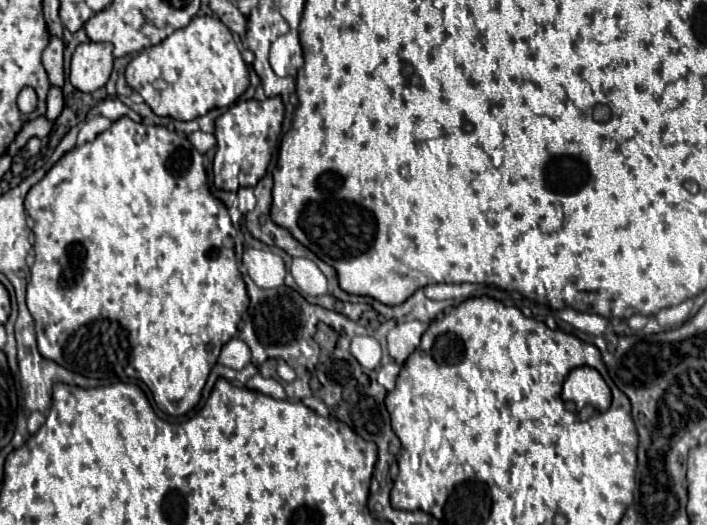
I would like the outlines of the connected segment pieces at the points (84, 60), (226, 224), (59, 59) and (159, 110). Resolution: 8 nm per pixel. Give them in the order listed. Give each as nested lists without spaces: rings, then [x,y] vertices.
[[[80,43],[70,61],[70,83],[82,93],[94,93],[106,85],[112,73],[110,43]]]
[[[122,117],[122,119],[114,121],[114,123],[110,125],[110,129],[106,129],[104,133],[100,133],[92,143],[84,143],[82,147],[74,147],[72,151],[68,151],[68,153],[66,153],[66,155],[64,155],[64,157],[62,157],[62,159],[60,159],[60,161],[58,161],[58,163],[48,171],[48,173],[46,173],[46,177],[44,177],[38,185],[34,185],[34,187],[28,191],[26,201],[24,201],[24,207],[26,207],[28,215],[30,215],[30,219],[34,221],[32,231],[34,231],[34,235],[36,235],[36,243],[34,243],[36,261],[34,261],[32,269],[30,269],[32,275],[30,275],[30,281],[28,281],[26,287],[26,304],[28,309],[30,309],[30,315],[34,317],[36,337],[38,337],[38,351],[40,351],[40,355],[46,357],[46,359],[50,359],[50,361],[56,361],[58,365],[70,369],[70,371],[74,371],[74,373],[78,373],[78,375],[84,375],[84,377],[108,379],[108,381],[112,381],[112,383],[126,381],[126,379],[140,379],[140,381],[144,381],[146,387],[152,391],[156,407],[158,407],[160,411],[164,411],[166,415],[182,417],[182,415],[186,415],[188,411],[192,411],[192,409],[198,405],[198,401],[200,401],[200,393],[202,393],[202,389],[204,389],[204,385],[206,385],[206,379],[208,379],[210,369],[214,367],[214,363],[216,363],[216,359],[218,359],[218,355],[220,355],[222,345],[228,343],[228,341],[236,335],[236,331],[238,331],[238,321],[240,321],[240,317],[242,317],[242,313],[246,311],[246,307],[248,307],[250,301],[248,301],[248,295],[246,295],[246,285],[244,285],[242,275],[240,275],[240,271],[238,271],[238,263],[236,263],[236,255],[234,255],[234,243],[232,243],[232,239],[230,239],[230,236],[236,236],[237,230],[233,228],[232,231],[232,223],[228,209],[227,207],[224,207],[224,203],[219,199],[212,197],[210,189],[208,189],[208,179],[206,179],[206,171],[204,171],[202,155],[194,149],[194,145],[190,143],[190,139],[184,137],[184,135],[178,135],[176,131],[168,131],[166,127],[156,127],[156,125],[146,127],[146,125],[142,125],[142,123],[134,123],[134,121],[128,119],[128,117]]]
[[[52,37],[50,39],[50,45],[46,47],[42,61],[44,61],[44,69],[48,73],[50,85],[62,89],[65,83],[63,70],[64,44],[62,39],[58,39],[58,37]]]
[[[214,15],[194,17],[192,23],[184,29],[174,31],[160,45],[148,47],[138,53],[126,67],[128,85],[144,97],[150,109],[160,117],[172,117],[178,121],[192,121],[200,115],[206,115],[210,109],[229,107],[248,87],[248,67],[238,51],[238,45],[230,29]]]

